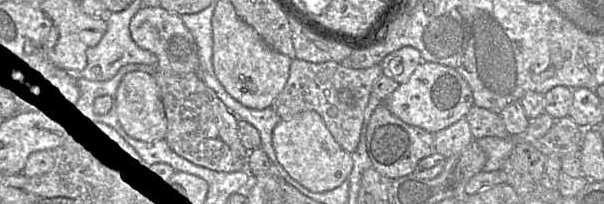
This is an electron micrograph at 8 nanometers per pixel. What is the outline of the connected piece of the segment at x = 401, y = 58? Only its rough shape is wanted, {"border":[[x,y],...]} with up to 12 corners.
{"border":[[404,46],[380,63],[382,75],[406,82],[424,62],[419,50]]}

